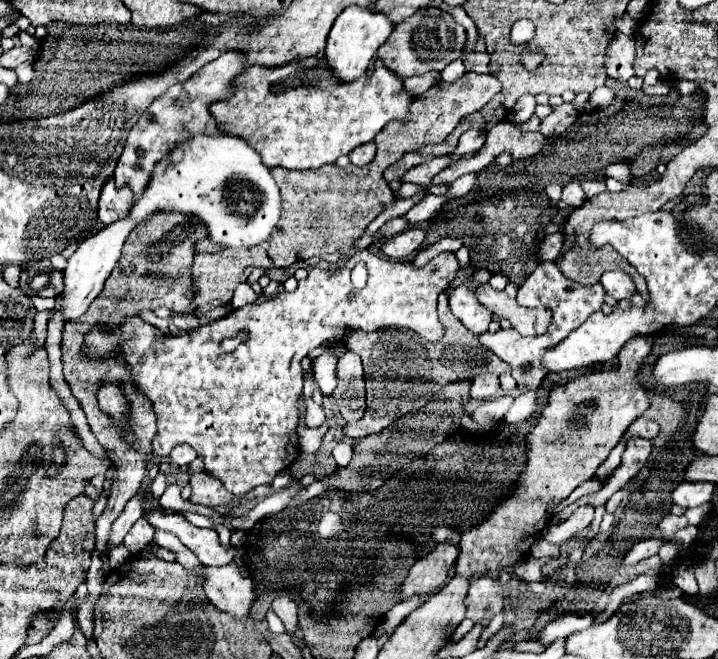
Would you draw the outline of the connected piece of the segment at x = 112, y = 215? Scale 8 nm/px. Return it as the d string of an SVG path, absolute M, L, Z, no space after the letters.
M108 179L108 183L104 183L102 193L100 193L100 201L98 201L98 217L104 225L124 217L124 213L130 209L134 197L132 191L128 187L116 187L114 179Z

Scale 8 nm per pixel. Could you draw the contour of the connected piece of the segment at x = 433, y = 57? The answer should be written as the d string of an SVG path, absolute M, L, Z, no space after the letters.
M424 7L394 27L392 35L378 49L376 57L380 57L384 65L398 77L406 79L412 75L422 75L426 71L442 71L450 61L462 57L464 41L466 31L452 19L450 13L438 7Z

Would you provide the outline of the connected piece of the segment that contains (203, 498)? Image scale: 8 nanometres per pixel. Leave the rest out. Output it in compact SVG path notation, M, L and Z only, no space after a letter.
M208 471L192 475L190 485L192 485L192 495L190 495L192 503L218 507L218 505L232 505L232 501L238 499L236 495L228 495L226 487L214 475L208 475Z

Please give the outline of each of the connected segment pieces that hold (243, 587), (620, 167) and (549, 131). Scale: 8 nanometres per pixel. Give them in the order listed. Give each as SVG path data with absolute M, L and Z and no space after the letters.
M230 563L204 569L204 593L220 611L244 619L254 602L254 583L242 567Z
M628 161L610 163L610 165L604 169L604 175L606 175L606 177L614 177L614 179L618 179L618 181L628 183L628 181L630 181L630 173L628 173Z
M562 103L560 107L556 107L544 121L542 121L542 127L540 127L540 133L544 137L552 137L552 135L560 135L564 133L576 119L576 109L572 105L566 105Z

